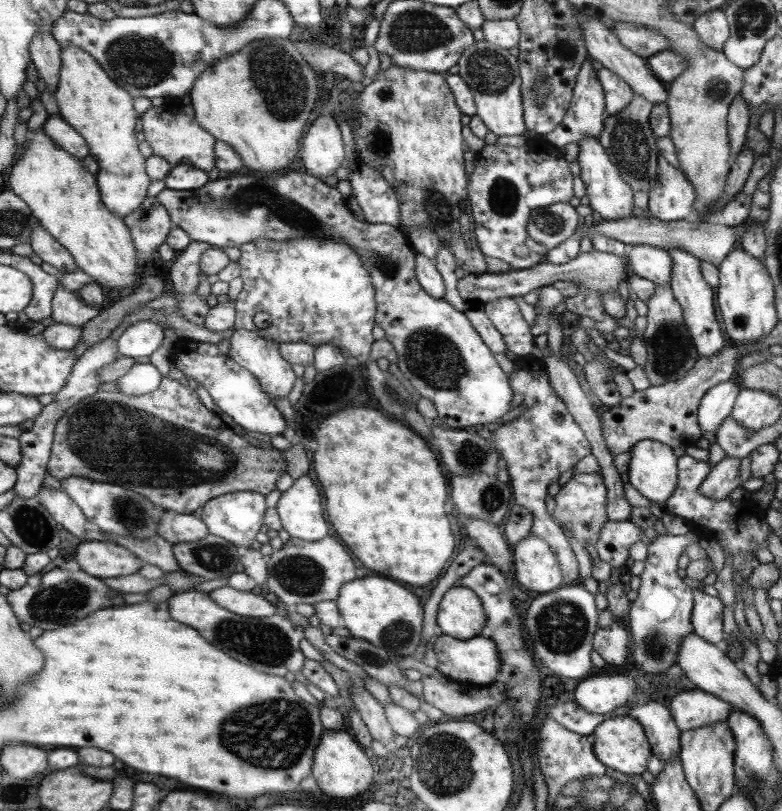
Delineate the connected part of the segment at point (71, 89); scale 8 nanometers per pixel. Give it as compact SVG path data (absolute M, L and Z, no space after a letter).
M71 46L64 49L63 56L60 88L56 94L60 114L92 145L91 154L102 165L97 177L104 203L116 215L126 219L128 214L135 213L145 202L146 190L150 186L150 175L144 170L147 160L138 152L138 113L134 112L132 96L87 50Z

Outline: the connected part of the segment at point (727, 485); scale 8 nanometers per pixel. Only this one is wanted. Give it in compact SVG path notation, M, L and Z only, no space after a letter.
M726 455L711 468L699 491L712 500L724 500L740 486L740 459Z

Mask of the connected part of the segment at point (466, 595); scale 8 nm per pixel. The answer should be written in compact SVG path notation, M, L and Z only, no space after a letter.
M454 587L442 597L437 613L437 625L444 635L460 640L480 636L486 613L483 601L471 587Z

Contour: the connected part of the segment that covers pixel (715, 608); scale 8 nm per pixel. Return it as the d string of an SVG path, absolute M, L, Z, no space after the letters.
M696 589L695 609L692 610L694 633L717 646L721 646L724 639L724 632L722 631L724 606L718 597L704 593L703 589Z

